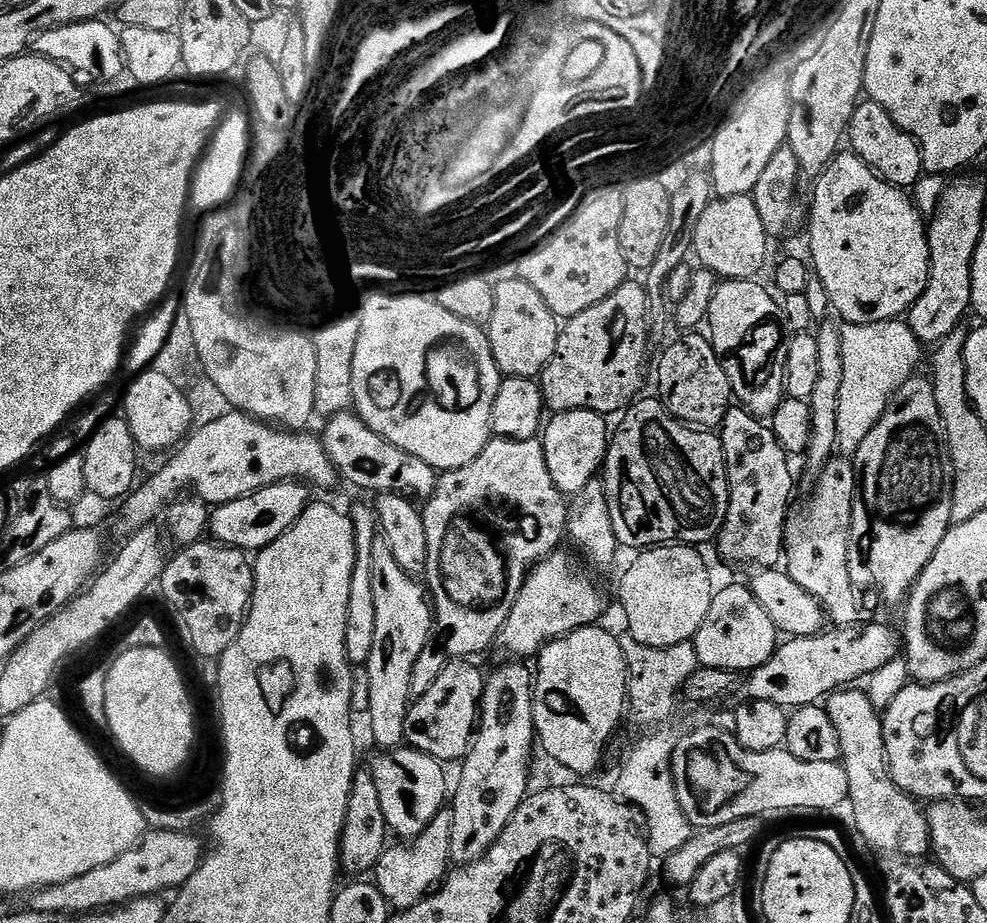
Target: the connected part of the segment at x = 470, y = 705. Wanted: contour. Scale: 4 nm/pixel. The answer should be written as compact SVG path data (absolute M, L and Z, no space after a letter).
M456 658L445 663L444 668L434 678L426 694L411 701L404 719L404 739L407 747L417 748L435 760L463 761L472 747L472 738L478 727L480 699L484 697L485 673L475 668L475 663L464 658Z

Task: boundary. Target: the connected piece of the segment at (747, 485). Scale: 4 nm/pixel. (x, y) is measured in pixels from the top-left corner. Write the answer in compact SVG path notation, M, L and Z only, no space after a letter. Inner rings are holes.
M729 410L726 414L723 424L718 429L718 435L722 442L722 450L724 451L724 465L728 471L728 513L724 519L724 525L720 528L720 535L715 541L714 547L720 551L720 556L728 564L753 564L753 569L763 570L779 565L784 552L784 528L788 524L790 515L790 507L788 503L792 500L792 468L788 465L790 460L789 453L784 451L784 447L776 443L776 435L772 433L771 427L763 419L757 418L747 410Z

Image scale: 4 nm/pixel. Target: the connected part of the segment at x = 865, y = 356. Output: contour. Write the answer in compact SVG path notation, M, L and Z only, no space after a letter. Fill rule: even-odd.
M903 319L873 324L844 324L840 328L842 388L838 395L837 440L839 451L854 454L888 409L892 395L917 371L922 345Z

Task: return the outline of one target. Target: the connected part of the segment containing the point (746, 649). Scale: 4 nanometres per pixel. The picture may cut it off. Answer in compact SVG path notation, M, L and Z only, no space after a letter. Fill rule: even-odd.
M732 584L715 593L710 602L710 610L706 610L706 618L697 630L694 643L696 657L706 668L717 668L737 674L753 672L762 666L778 647L778 630L774 622L770 622L770 614L762 610L762 606L754 598L751 587Z

